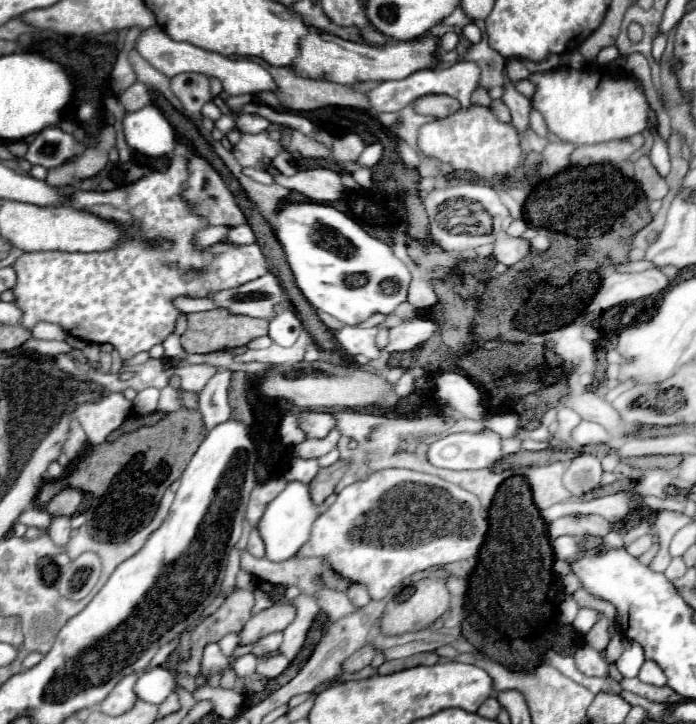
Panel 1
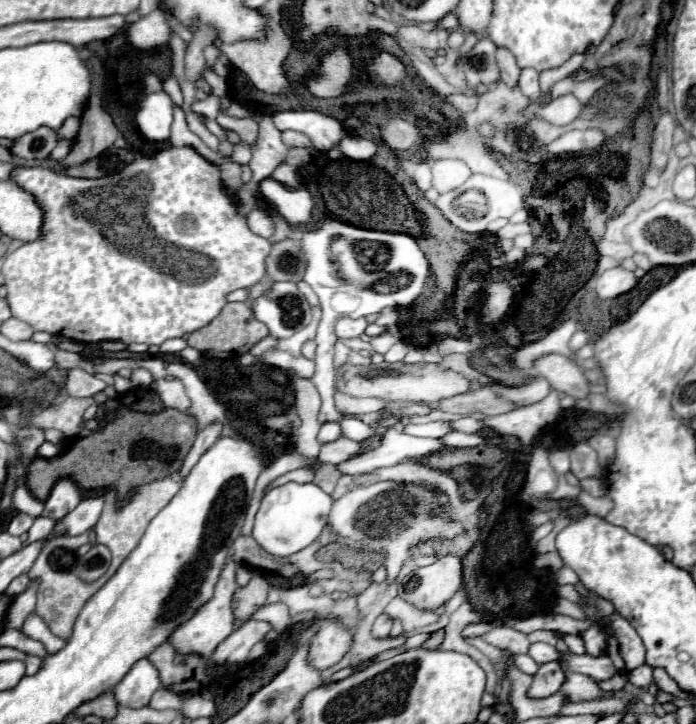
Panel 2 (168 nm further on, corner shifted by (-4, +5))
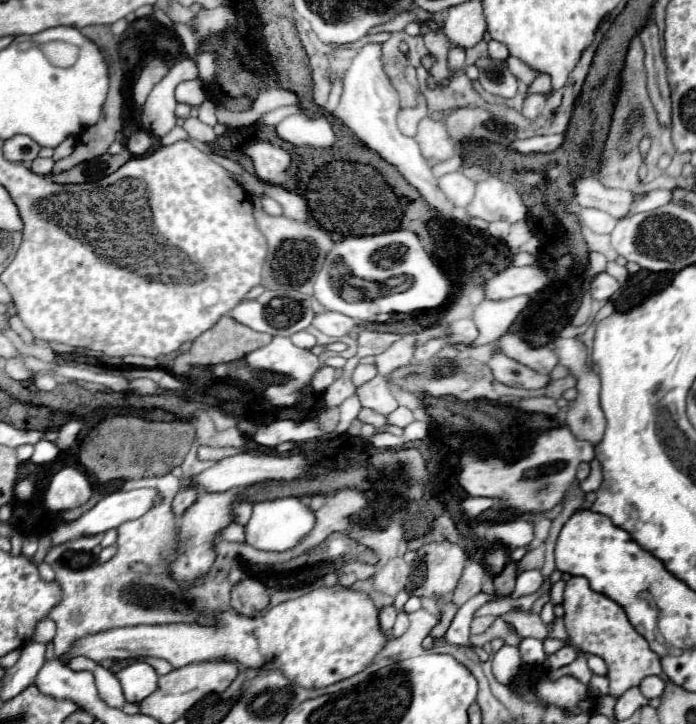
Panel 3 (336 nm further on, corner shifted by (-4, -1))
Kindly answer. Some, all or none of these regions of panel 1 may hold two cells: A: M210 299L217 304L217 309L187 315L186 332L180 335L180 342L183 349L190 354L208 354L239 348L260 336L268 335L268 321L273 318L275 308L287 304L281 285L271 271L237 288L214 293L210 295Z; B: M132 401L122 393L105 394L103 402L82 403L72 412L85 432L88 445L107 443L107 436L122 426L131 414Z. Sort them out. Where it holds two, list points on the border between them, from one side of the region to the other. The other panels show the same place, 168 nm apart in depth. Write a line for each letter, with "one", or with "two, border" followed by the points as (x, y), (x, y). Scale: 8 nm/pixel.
A: two, border (218, 307), (224, 307), (231, 313), (262, 317), (267, 321)
B: one

